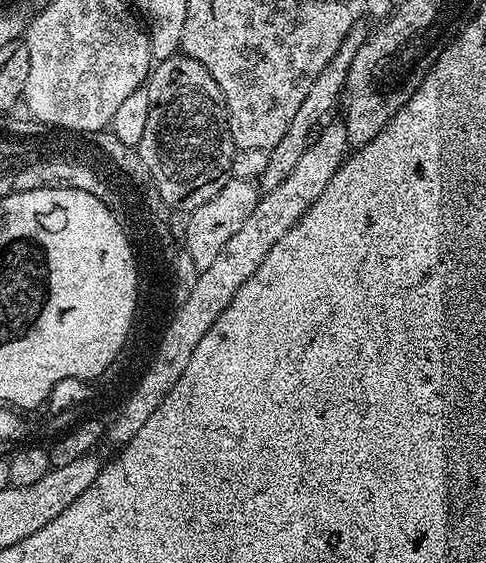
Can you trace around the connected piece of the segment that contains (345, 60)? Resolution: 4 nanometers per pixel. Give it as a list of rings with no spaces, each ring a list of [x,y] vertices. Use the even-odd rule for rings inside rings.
[[[362,21],[354,22],[352,29],[348,29],[348,37],[344,37],[344,41],[340,41],[340,49],[336,49],[336,55],[328,61],[328,65],[322,70],[320,77],[316,77],[316,81],[312,81],[312,89],[308,89],[303,103],[300,104],[300,109],[296,109],[296,114],[288,125],[288,133],[284,133],[284,137],[280,137],[280,141],[269,151],[268,165],[260,177],[260,187],[263,192],[276,189],[276,185],[280,185],[280,181],[284,181],[284,177],[288,177],[288,173],[292,173],[296,161],[300,161],[300,157],[304,157],[307,147],[310,146],[312,136],[323,126],[324,121],[331,118],[330,110],[333,107],[335,110],[339,106],[345,92],[348,69],[352,65],[356,53],[360,53],[360,49],[366,42],[368,42],[368,30],[366,31]]]

